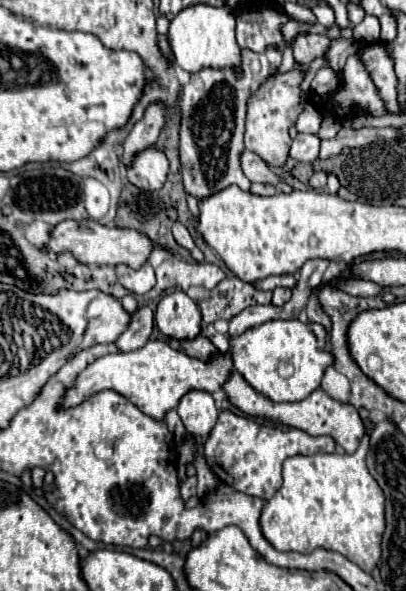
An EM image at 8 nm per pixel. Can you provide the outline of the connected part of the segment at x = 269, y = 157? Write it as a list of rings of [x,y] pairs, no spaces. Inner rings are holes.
[[[299,63],[287,73],[275,71],[269,75],[265,83],[251,95],[247,103],[247,123],[245,123],[245,149],[257,153],[263,157],[263,161],[269,167],[283,167],[289,157],[289,127],[295,125],[299,113],[303,111],[303,99],[301,99],[301,83],[305,79],[305,71]]]

